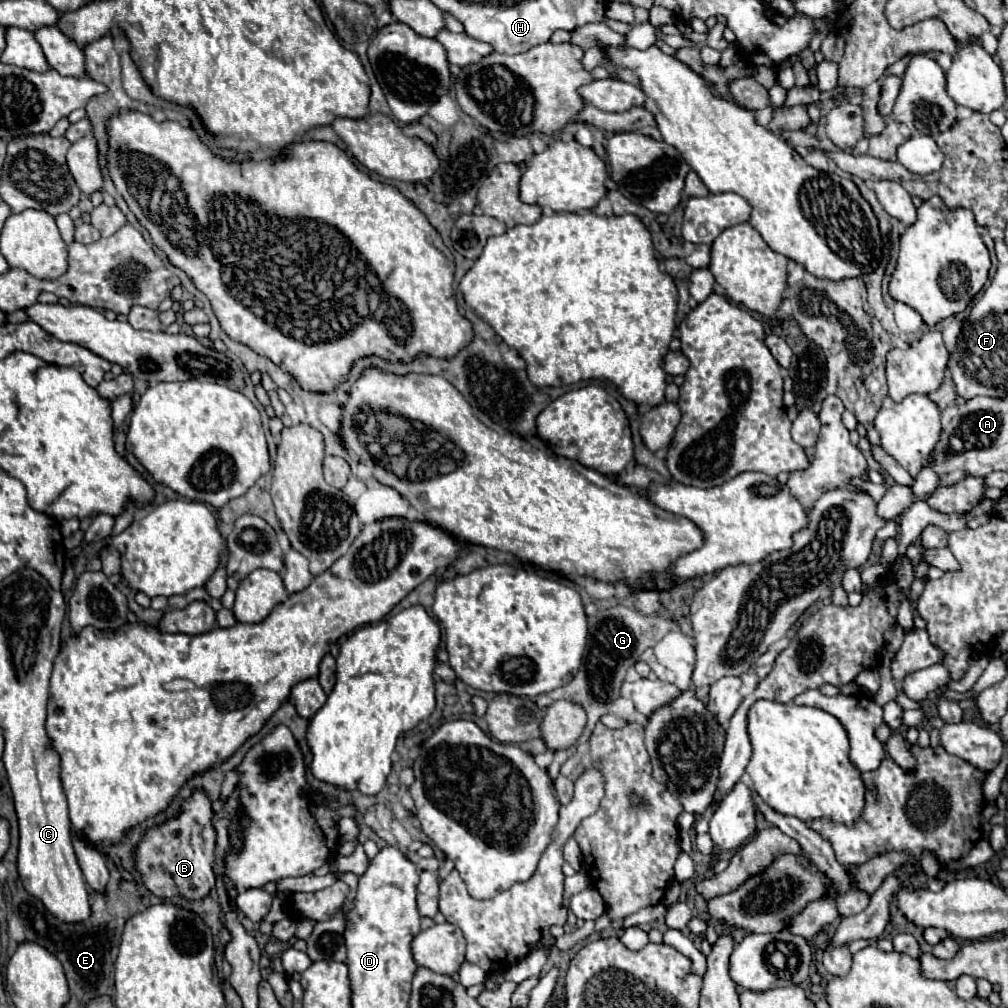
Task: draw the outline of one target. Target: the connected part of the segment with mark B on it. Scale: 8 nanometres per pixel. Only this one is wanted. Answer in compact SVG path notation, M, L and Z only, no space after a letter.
M194 792L190 800L182 804L180 816L148 830L136 848L136 868L142 874L144 886L154 892L160 898L172 898L172 896L186 896L192 900L208 896L208 892L214 888L214 872L212 872L212 862L214 862L214 842L216 842L216 832L212 826L212 804L210 798L204 792Z

